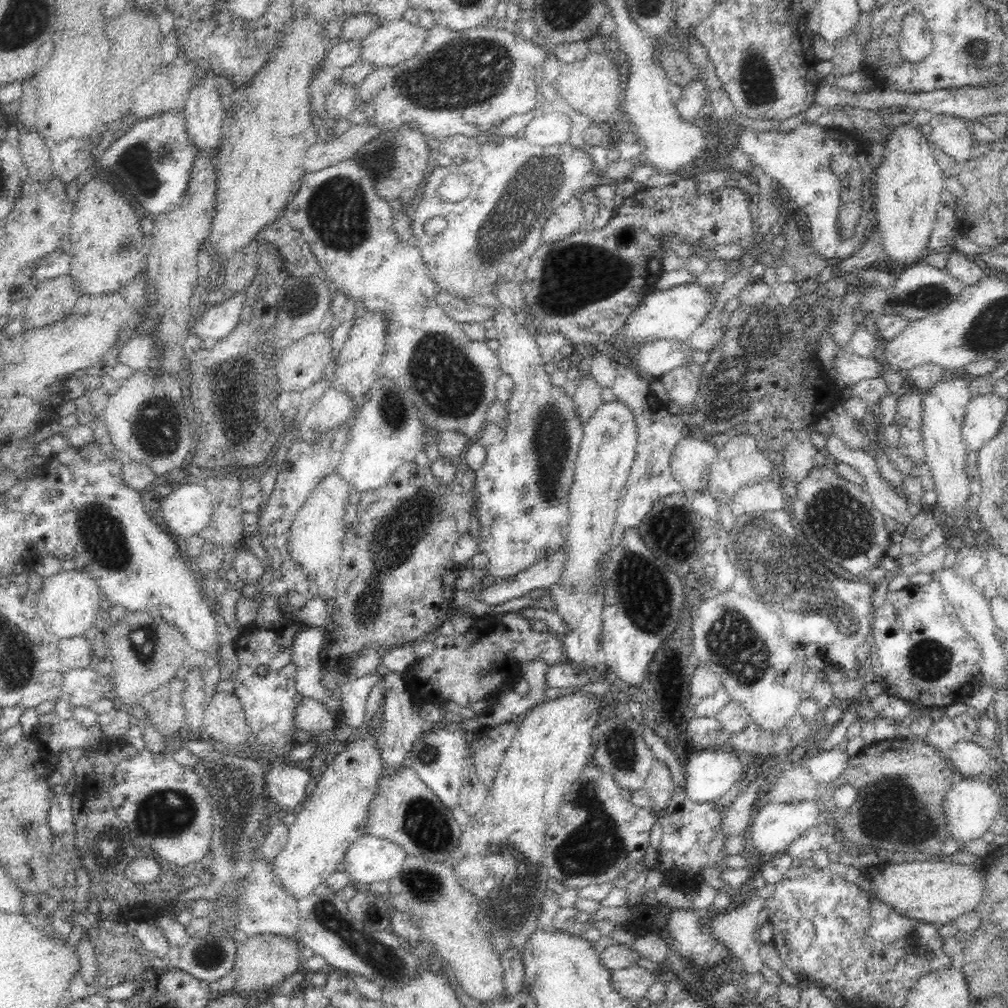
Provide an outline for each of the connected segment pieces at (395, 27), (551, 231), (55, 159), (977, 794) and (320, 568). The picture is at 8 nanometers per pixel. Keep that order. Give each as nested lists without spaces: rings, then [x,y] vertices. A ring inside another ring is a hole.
[[[402,14],[402,18],[392,18],[382,22],[372,34],[368,34],[360,41],[359,60],[375,68],[394,67],[418,54],[426,44],[426,38],[428,38],[428,31],[422,30],[422,26],[416,26],[410,20],[404,20],[404,14]]]
[[[580,198],[570,199],[554,210],[554,214],[546,219],[546,224],[542,228],[541,243],[564,240],[585,228],[584,205]]]
[[[67,139],[50,145],[53,174],[66,186],[92,166],[90,144],[90,139]]]
[[[962,778],[960,782],[952,782],[943,802],[948,838],[956,839],[960,845],[981,838],[989,831],[996,817],[1001,814],[1004,802],[998,786],[993,782],[982,782],[978,778]]]
[[[337,472],[327,475],[316,489],[306,498],[302,510],[290,527],[288,551],[304,570],[308,572],[319,587],[319,595],[330,603],[334,597],[338,577],[340,576],[342,540],[346,534],[347,525],[343,521],[346,513],[350,484]]]

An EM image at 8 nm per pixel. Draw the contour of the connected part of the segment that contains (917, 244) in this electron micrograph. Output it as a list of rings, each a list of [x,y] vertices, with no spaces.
[[[915,121],[892,127],[892,132],[883,139],[886,150],[882,163],[874,168],[871,186],[871,203],[874,206],[872,213],[880,224],[884,256],[888,256],[888,260],[900,268],[924,260],[929,252],[928,240],[941,205],[942,188],[945,186],[945,174],[940,170],[932,170],[936,160],[934,154],[930,154],[932,150],[928,146],[929,138],[918,127]]]

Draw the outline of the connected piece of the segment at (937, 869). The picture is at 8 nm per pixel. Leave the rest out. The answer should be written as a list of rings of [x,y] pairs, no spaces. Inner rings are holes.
[[[906,858],[888,864],[871,883],[869,888],[880,902],[889,904],[898,914],[918,922],[939,926],[948,925],[963,914],[981,909],[986,892],[984,873],[973,865],[961,865],[936,860]]]

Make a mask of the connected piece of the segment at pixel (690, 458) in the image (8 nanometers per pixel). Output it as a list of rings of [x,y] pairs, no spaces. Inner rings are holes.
[[[685,435],[676,444],[672,458],[671,470],[688,496],[705,491],[709,482],[710,466],[719,450],[713,443],[704,439],[686,438]]]

